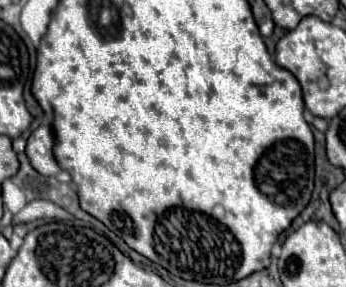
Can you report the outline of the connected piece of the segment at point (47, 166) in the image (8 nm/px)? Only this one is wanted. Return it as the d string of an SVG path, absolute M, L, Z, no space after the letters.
M44 125L32 131L26 143L26 157L30 165L44 177L52 177L60 173L60 167L56 165L56 159L52 157L52 145L54 145L52 131L50 127L44 127Z

